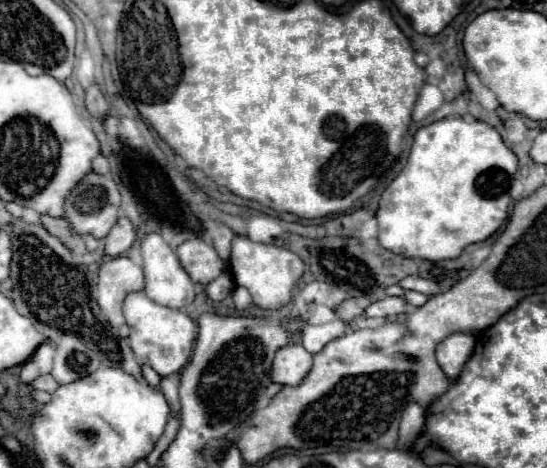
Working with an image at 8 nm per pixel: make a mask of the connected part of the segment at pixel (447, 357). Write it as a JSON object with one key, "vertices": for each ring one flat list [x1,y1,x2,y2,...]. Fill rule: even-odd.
{"vertices":[[451,334,437,346,437,364,445,372,445,376,459,376,463,362,471,356,475,348,475,336,471,334]]}

